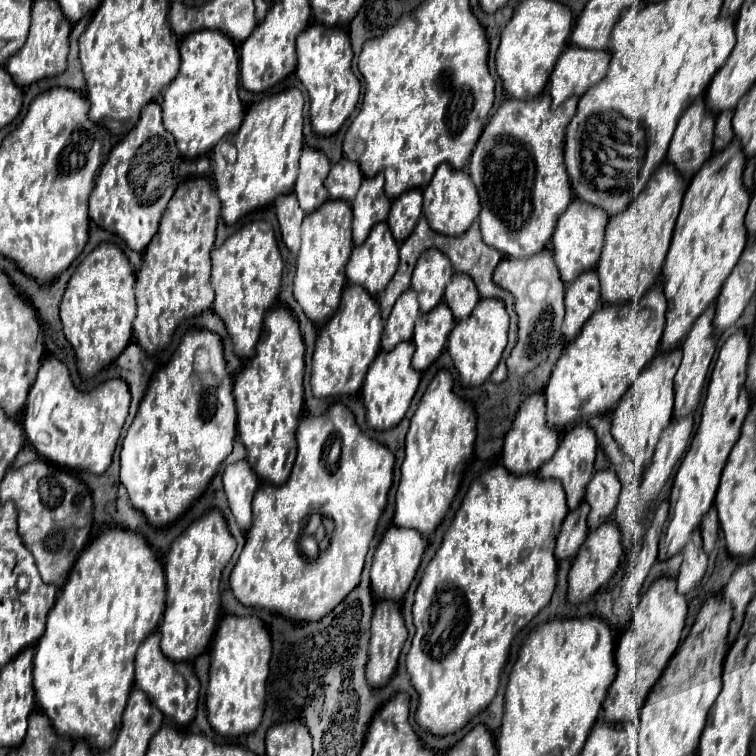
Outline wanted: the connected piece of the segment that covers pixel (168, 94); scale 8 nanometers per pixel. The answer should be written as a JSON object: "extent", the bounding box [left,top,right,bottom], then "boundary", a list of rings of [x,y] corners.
{"extent":[164,30,244,158],"boundary":[[[198,30],[180,42],[182,66],[164,90],[164,126],[174,136],[182,156],[198,158],[210,152],[226,134],[234,134],[244,118],[238,96],[238,52],[222,32]]]}

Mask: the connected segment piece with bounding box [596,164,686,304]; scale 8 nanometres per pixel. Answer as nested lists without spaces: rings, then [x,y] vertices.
[[[662,164],[656,174],[652,174],[646,188],[632,200],[632,204],[608,220],[604,250],[596,264],[600,296],[604,302],[616,304],[640,300],[640,296],[644,296],[656,282],[672,240],[684,192],[686,184],[682,176],[670,164]]]

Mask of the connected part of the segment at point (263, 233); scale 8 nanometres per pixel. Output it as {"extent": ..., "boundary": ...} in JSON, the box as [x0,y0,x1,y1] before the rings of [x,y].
{"extent":[210,220,282,360],"boundary":[[[256,220],[232,234],[220,248],[212,250],[212,276],[210,286],[216,294],[212,312],[222,318],[232,340],[234,354],[240,360],[250,360],[256,350],[256,342],[262,332],[264,314],[274,306],[280,280],[282,280],[282,258],[276,244],[274,230],[268,222]]]}

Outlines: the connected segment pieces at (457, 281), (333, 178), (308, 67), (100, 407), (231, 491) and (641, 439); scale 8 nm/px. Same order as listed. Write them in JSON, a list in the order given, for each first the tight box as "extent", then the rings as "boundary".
[{"extent":[444,274,480,320],"boundary":[[[454,274],[452,284],[446,288],[446,294],[444,294],[444,302],[452,310],[454,318],[456,320],[468,318],[474,306],[478,304],[478,300],[480,300],[480,294],[476,292],[476,286],[472,284],[472,280],[468,280],[468,276]]]},{"extent":[326,158,364,202],"boundary":[[[342,158],[338,164],[332,166],[326,178],[326,188],[328,188],[330,198],[352,202],[362,184],[362,178],[364,176],[360,172],[360,166],[348,158]]]},{"extent":[296,24,360,136],"boundary":[[[324,24],[308,26],[296,40],[298,68],[296,76],[306,86],[310,96],[312,130],[320,136],[330,136],[340,130],[344,120],[354,112],[360,98],[360,80],[352,72],[352,48],[348,34],[340,28],[326,28]]]},{"extent":[24,356,130,474],"boundary":[[[50,356],[40,366],[36,384],[30,388],[24,410],[24,432],[46,462],[78,472],[102,474],[112,462],[120,430],[128,416],[128,406],[130,392],[124,380],[112,378],[94,392],[80,392],[74,388],[68,368]]]},{"extent":[222,460,260,530],"boundary":[[[242,460],[226,466],[222,480],[236,524],[242,530],[248,530],[252,526],[252,498],[260,486],[258,476],[252,472],[252,468],[248,468],[248,462]]]},{"extent":[612,348,682,474],"boundary":[[[676,348],[668,354],[658,354],[648,368],[640,374],[636,384],[622,396],[620,404],[612,414],[612,436],[624,456],[634,464],[636,474],[642,474],[652,460],[654,446],[660,440],[660,434],[672,420],[674,408],[674,374],[680,366],[682,350]]]}]

